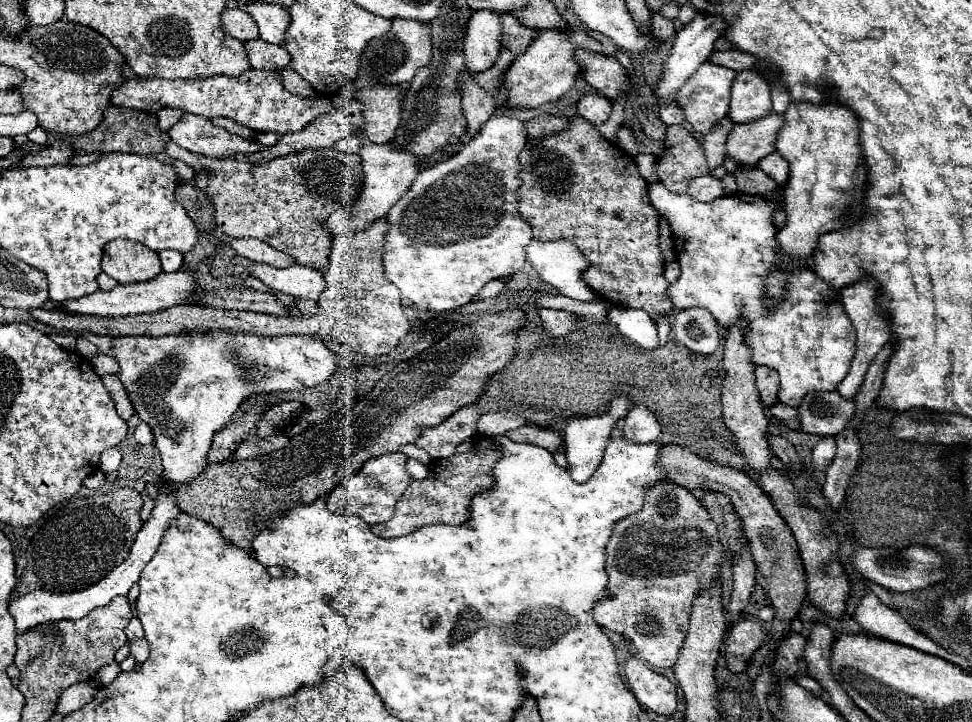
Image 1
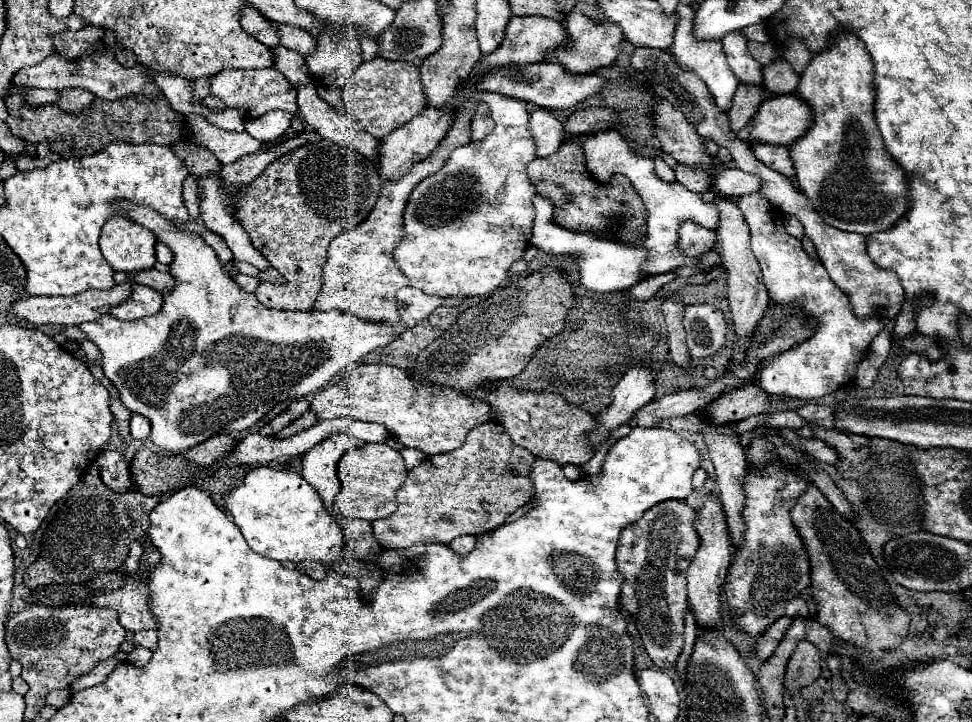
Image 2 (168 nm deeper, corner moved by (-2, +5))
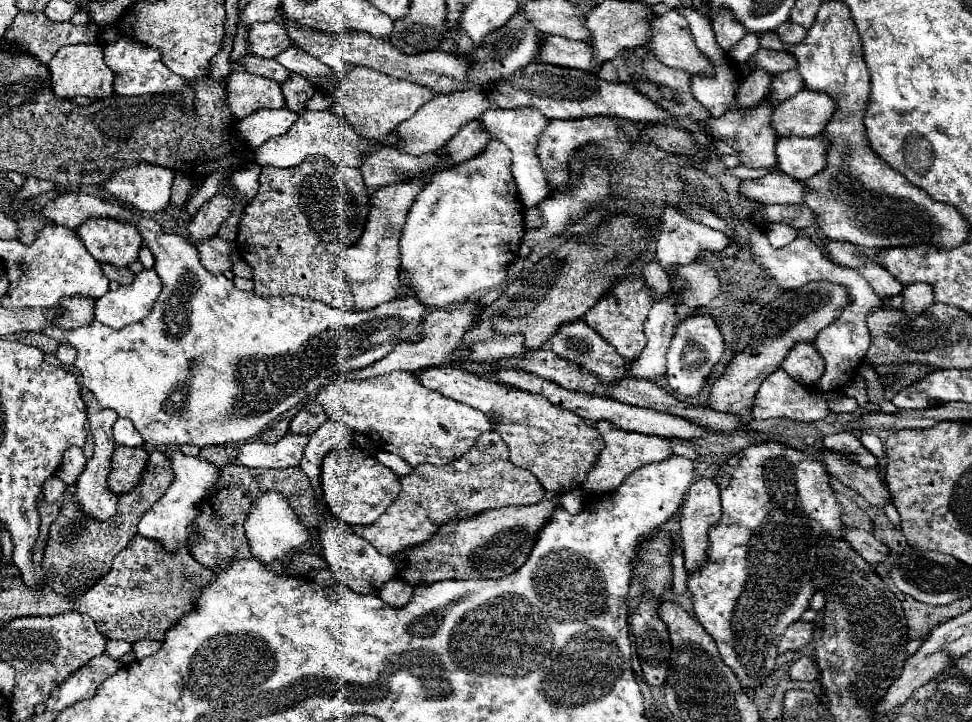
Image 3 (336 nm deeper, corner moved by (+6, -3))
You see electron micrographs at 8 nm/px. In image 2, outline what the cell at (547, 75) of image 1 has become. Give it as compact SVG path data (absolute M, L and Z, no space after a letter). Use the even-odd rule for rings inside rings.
M571 12L567 16L567 22L565 22L565 28L567 34L569 34L569 42L567 42L567 48L561 48L561 50L555 50L555 52L549 52L545 56L547 62L557 62L561 66L565 66L569 72L573 74L587 74L587 72L593 72L597 68L603 68L603 66L611 66L615 62L615 58L619 56L621 52L621 42L625 40L621 28L609 20L603 20L603 22L595 22L591 18L587 18L585 14L581 12Z

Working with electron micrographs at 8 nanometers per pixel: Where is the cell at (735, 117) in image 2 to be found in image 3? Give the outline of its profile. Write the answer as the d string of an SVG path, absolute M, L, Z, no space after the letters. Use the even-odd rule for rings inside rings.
M755 68L753 74L749 74L749 78L745 78L737 90L737 100L735 106L737 108L753 108L757 106L761 100L767 98L769 94L769 84L771 84L773 74L769 72L761 72L761 68Z

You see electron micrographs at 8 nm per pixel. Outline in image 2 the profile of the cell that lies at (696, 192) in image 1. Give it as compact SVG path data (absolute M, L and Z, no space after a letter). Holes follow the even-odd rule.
M721 168L715 176L715 186L719 192L731 198L739 198L745 194L755 194L761 190L761 180L749 172L741 172L739 168Z

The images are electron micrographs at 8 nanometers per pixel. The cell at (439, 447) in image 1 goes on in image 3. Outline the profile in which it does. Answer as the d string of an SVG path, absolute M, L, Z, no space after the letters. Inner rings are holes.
M397 370L367 380L335 380L317 394L325 416L341 422L353 432L373 436L377 448L387 448L411 466L423 462L443 466L461 458L475 444L481 432L491 430L483 412L425 388L413 372Z

